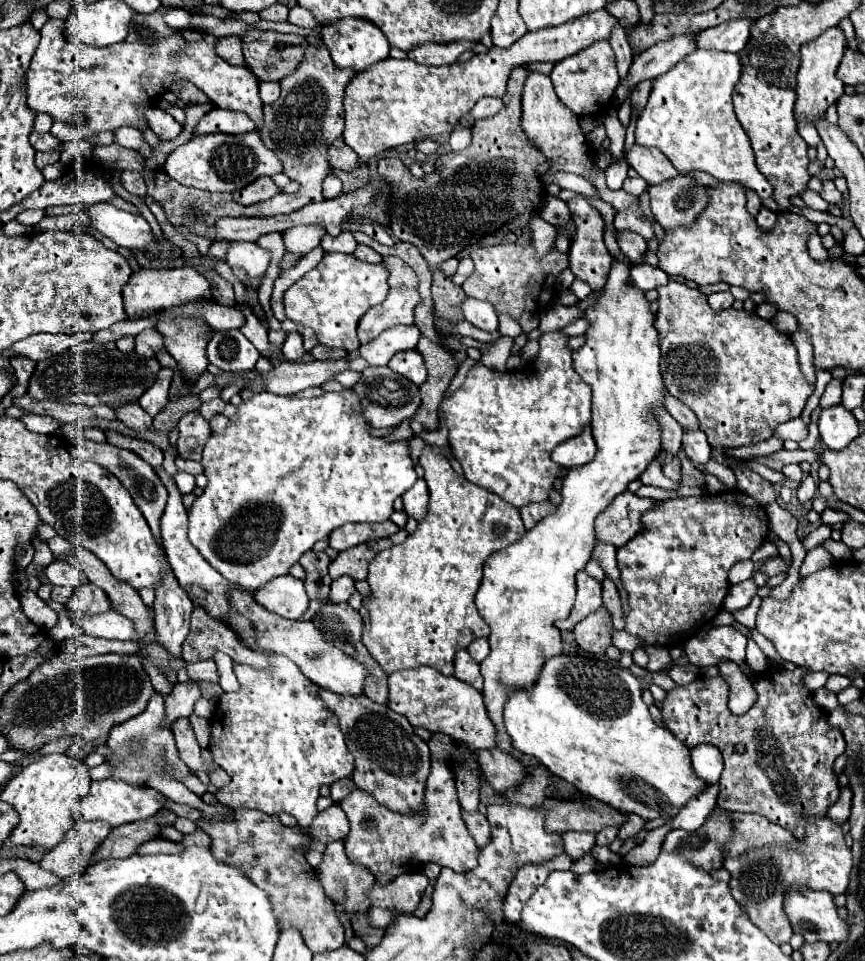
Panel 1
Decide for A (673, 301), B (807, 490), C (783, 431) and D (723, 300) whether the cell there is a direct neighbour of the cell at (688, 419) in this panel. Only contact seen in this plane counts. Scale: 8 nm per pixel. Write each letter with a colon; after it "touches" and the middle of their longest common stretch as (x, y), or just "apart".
A: touches (688, 407)
B: apart
C: apart
D: apart

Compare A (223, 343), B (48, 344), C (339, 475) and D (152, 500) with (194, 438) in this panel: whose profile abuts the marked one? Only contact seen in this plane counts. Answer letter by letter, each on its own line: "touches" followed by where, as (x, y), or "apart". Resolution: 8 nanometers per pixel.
A: apart
B: apart
C: touches (203, 446)
D: apart

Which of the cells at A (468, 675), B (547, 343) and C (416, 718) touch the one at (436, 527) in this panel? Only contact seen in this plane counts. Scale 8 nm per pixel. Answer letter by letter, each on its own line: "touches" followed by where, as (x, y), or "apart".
A: touches (453, 659)
B: touches (490, 491)
C: touches (420, 666)

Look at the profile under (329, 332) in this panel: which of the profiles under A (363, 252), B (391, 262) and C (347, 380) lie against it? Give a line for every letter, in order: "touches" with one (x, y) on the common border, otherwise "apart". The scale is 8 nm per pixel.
A: touches (365, 261)
B: touches (387, 272)
C: apart

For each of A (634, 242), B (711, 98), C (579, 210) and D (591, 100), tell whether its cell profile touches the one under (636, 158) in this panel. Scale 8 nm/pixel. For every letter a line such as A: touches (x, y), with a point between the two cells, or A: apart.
A: apart
B: touches (662, 153)
C: apart
D: apart

